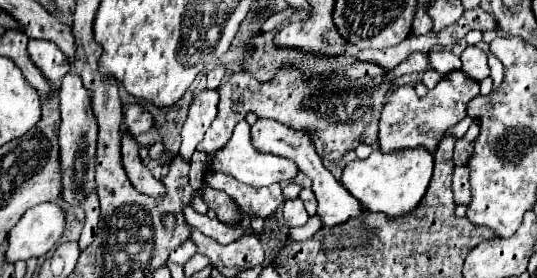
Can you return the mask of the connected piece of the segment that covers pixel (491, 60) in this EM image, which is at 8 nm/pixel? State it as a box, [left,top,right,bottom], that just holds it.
[488,52,504,91]

